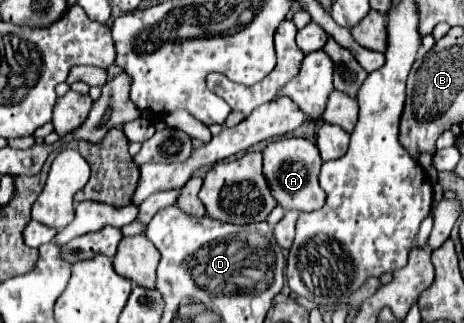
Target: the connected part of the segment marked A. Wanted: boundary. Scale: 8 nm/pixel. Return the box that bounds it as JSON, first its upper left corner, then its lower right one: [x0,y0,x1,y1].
[263,138,325,212]

